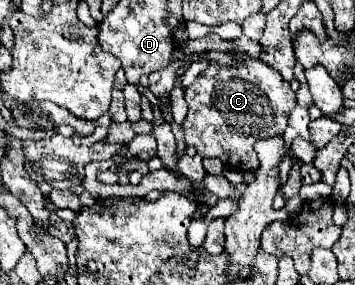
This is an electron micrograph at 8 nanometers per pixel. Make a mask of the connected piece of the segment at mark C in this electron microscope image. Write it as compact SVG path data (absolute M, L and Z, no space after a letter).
M241 51L229 53L241 59L241 69L211 62L195 83L185 89L185 101L189 107L183 121L185 141L187 145L197 147L201 157L217 157L231 169L251 171L257 167L257 155L253 151L255 141L283 135L289 113L297 103L291 85L283 81L273 67Z

